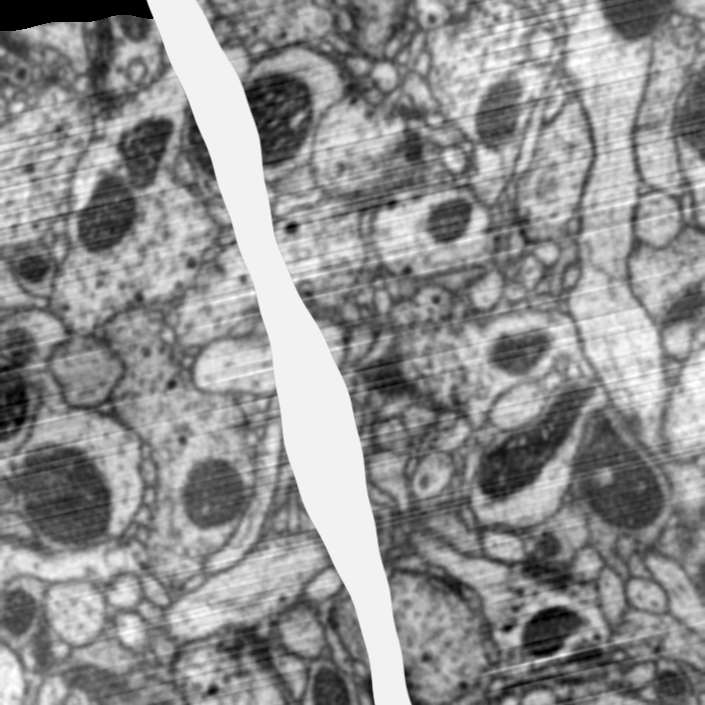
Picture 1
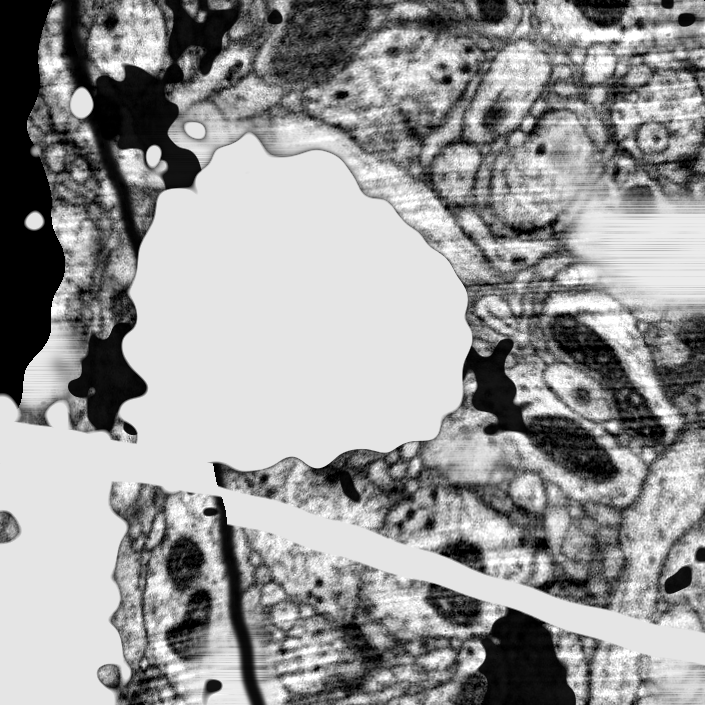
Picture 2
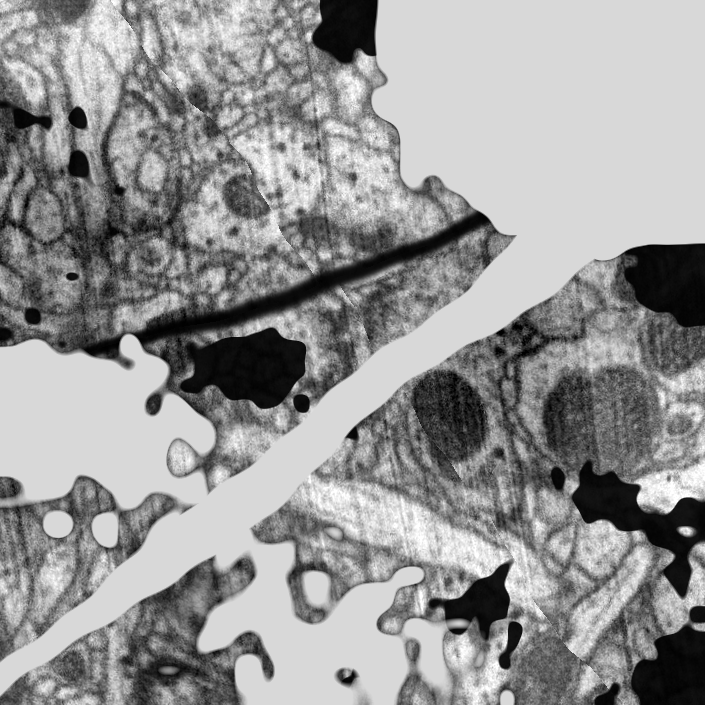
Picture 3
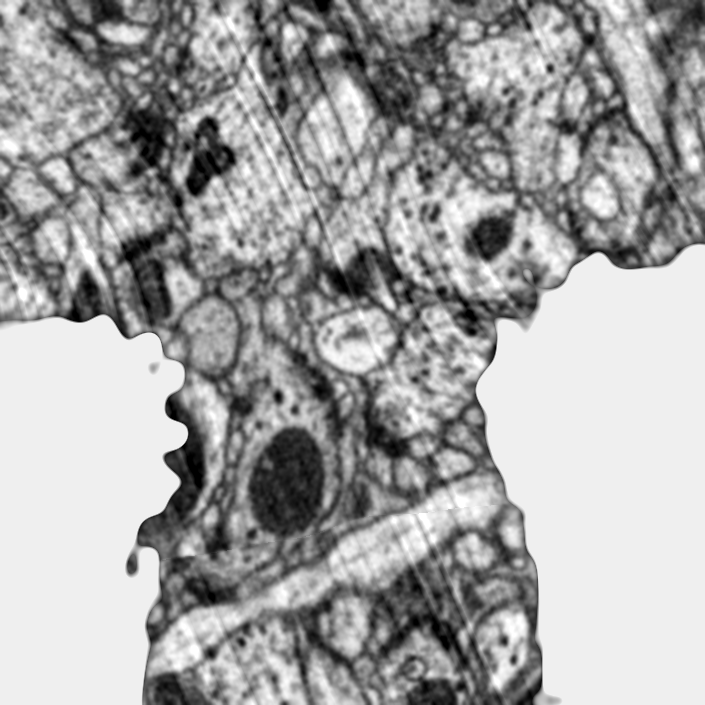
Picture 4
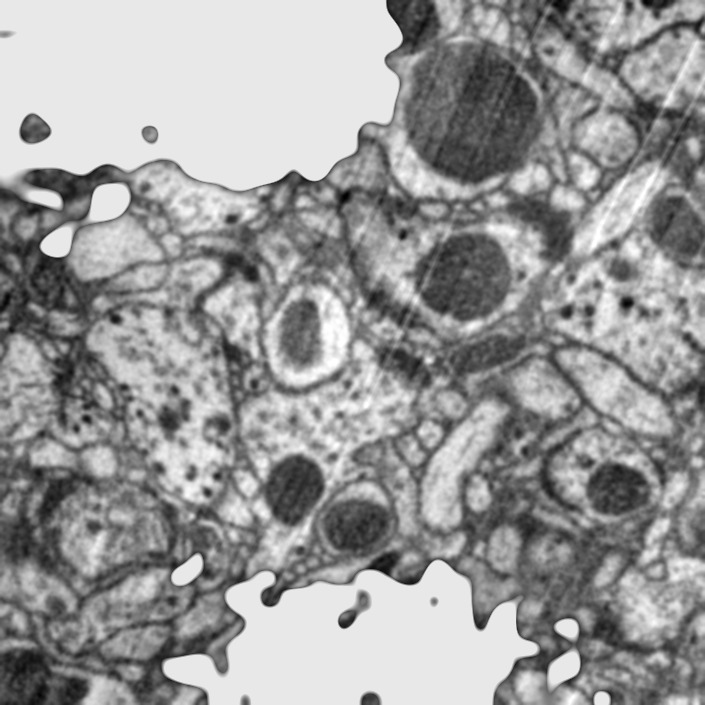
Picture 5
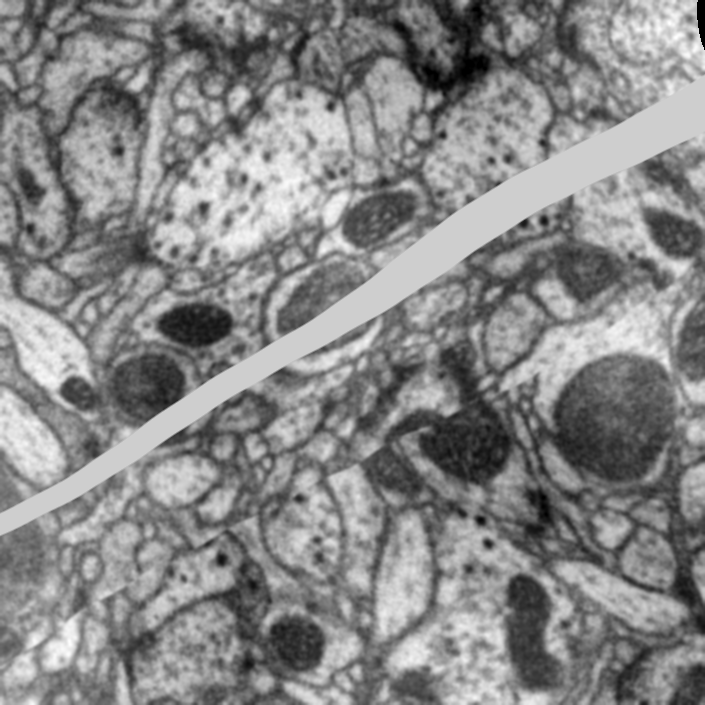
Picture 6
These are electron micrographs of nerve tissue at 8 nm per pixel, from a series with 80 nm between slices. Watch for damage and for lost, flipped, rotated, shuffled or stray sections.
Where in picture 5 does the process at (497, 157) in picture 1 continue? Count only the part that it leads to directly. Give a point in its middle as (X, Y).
(27, 396)

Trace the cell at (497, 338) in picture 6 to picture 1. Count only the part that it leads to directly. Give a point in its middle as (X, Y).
(83, 367)

